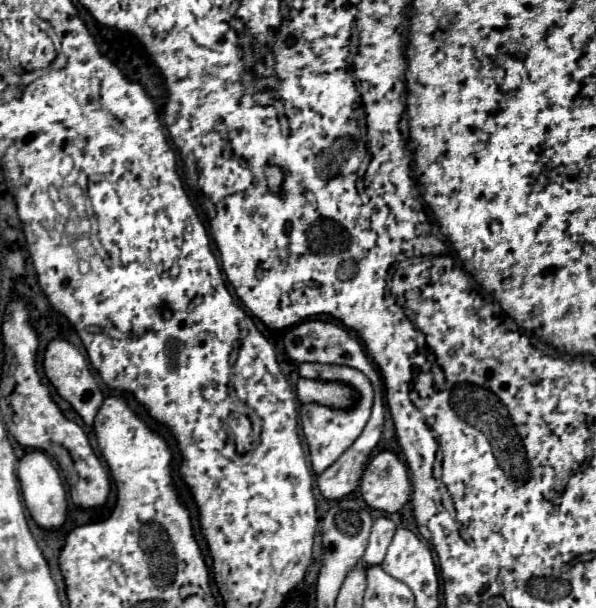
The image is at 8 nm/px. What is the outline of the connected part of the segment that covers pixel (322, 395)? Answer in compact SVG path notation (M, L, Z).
M299 379L297 397L301 403L317 401L319 405L329 405L331 409L349 409L357 401L357 393L341 381L317 381L317 379Z

